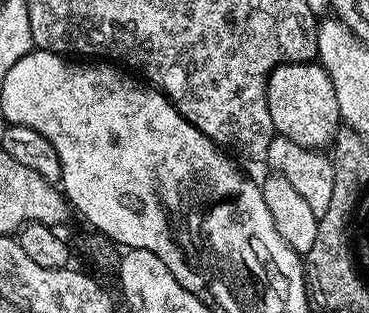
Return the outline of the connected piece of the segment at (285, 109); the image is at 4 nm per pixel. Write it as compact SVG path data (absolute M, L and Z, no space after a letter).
M288 61L276 65L267 76L267 106L276 134L293 139L293 143L306 149L322 150L330 146L341 128L333 83L322 65L315 61Z

